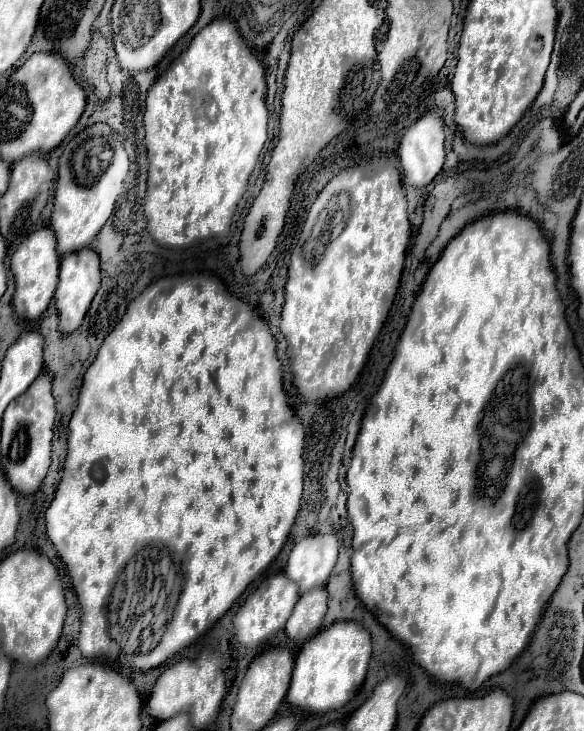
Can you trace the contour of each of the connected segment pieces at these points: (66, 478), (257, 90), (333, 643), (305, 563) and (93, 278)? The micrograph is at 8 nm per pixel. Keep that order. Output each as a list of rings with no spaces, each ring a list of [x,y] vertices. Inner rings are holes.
[[[198,275],[178,281],[160,279],[150,287],[146,287],[146,291],[142,291],[142,295],[138,295],[138,299],[130,303],[118,327],[114,327],[114,331],[104,339],[102,347],[96,353],[94,363],[88,367],[84,375],[78,407],[70,419],[68,429],[70,429],[68,453],[54,501],[46,511],[46,533],[68,567],[68,573],[72,577],[82,607],[82,629],[78,639],[86,639],[86,635],[90,635],[90,627],[94,627],[94,623],[102,619],[102,611],[108,611],[110,595],[118,575],[124,571],[126,563],[138,551],[142,551],[142,547],[162,547],[166,555],[178,555],[178,559],[182,559],[182,563],[178,563],[178,571],[166,571],[166,575],[162,575],[160,611],[148,613],[148,629],[140,629],[136,641],[132,633],[130,649],[126,647],[122,649],[116,641],[112,641],[114,643],[112,655],[114,659],[120,659],[122,665],[140,671],[154,669],[156,665],[162,665],[166,659],[176,655],[180,649],[188,647],[208,627],[212,627],[234,605],[234,601],[244,593],[244,589],[260,575],[260,571],[264,571],[276,559],[300,509],[302,477],[304,477],[302,449],[306,431],[300,419],[290,409],[288,397],[282,389],[282,363],[276,357],[276,339],[272,337],[270,327],[260,317],[260,313],[252,305],[234,297],[218,277]]]
[[[220,17],[208,23],[190,43],[190,47],[172,61],[156,79],[146,97],[144,145],[148,149],[148,191],[144,215],[148,233],[160,245],[182,247],[196,239],[228,231],[240,197],[246,191],[250,173],[268,139],[264,67],[244,43],[238,25]]]
[[[354,621],[334,623],[332,627],[320,631],[314,639],[310,639],[302,645],[302,649],[296,657],[296,665],[294,665],[294,673],[292,673],[292,681],[290,681],[290,689],[288,689],[290,697],[286,695],[286,699],[290,701],[290,705],[312,711],[312,713],[324,713],[324,711],[340,709],[342,705],[346,705],[356,695],[356,691],[364,683],[366,669],[370,663],[370,653],[372,653],[372,641],[370,641],[368,631],[358,627]]]
[[[306,535],[294,543],[288,557],[286,575],[298,583],[300,593],[322,587],[338,559],[336,535]]]
[[[82,249],[82,251],[74,251],[70,255],[66,255],[60,263],[60,281],[56,287],[56,309],[60,315],[60,329],[64,333],[72,333],[80,327],[90,301],[94,299],[98,287],[100,287],[100,259],[92,249]]]

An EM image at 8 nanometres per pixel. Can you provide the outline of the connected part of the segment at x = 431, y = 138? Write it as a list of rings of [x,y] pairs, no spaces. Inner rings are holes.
[[[428,113],[420,117],[416,123],[412,123],[400,141],[398,155],[400,163],[404,169],[404,179],[406,183],[414,187],[426,187],[440,171],[444,165],[444,141],[446,141],[446,131],[444,131],[444,121],[438,113]]]

